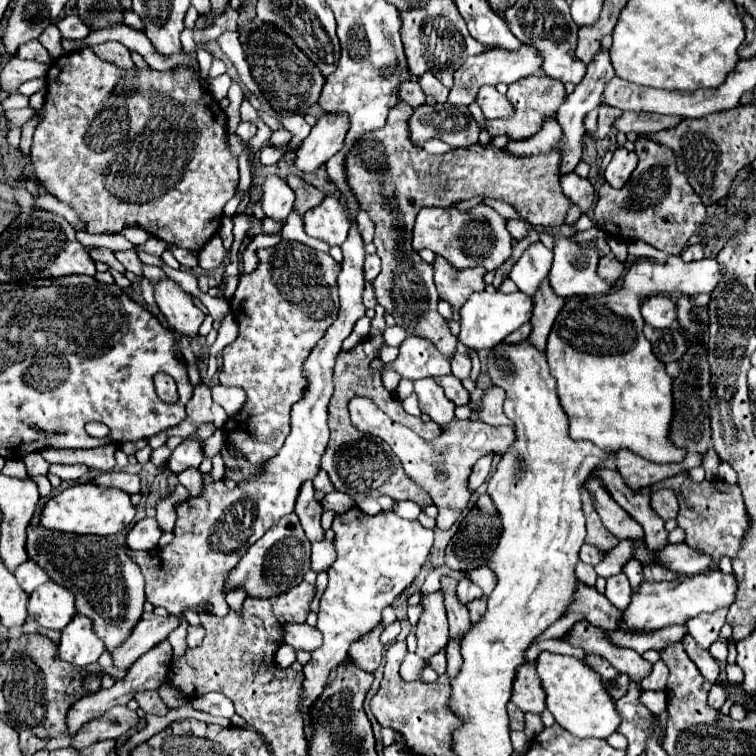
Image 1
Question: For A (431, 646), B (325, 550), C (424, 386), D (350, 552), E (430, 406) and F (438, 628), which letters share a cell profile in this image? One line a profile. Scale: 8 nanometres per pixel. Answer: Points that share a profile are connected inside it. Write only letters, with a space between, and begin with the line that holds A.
A F
B
C E
D

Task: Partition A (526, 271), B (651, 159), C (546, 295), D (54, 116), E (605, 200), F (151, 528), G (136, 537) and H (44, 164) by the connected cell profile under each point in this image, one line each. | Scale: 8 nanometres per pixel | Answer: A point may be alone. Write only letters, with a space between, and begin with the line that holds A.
A
B E
C
D H
F G

